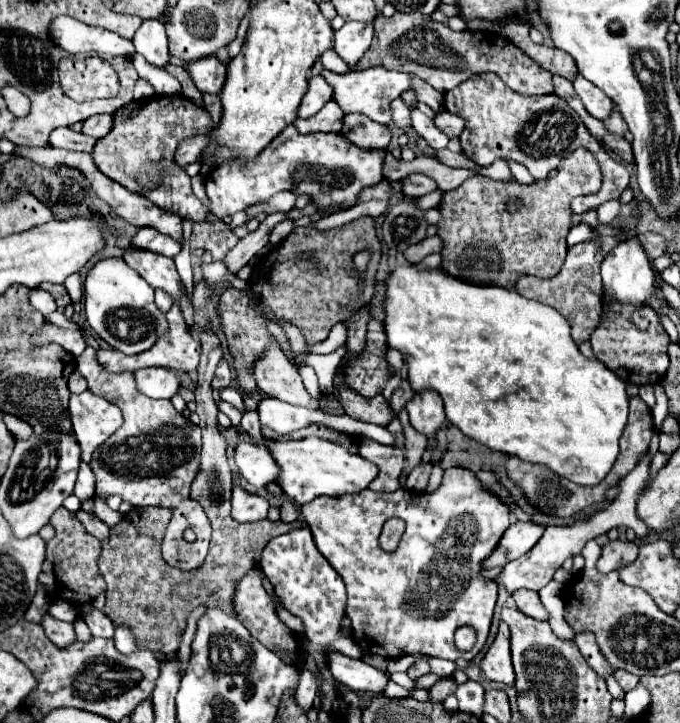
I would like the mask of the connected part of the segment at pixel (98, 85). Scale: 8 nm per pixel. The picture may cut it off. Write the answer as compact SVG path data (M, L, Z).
M93 55L85 59L59 61L61 87L67 97L87 101L93 97L113 97L119 91L119 79L109 61Z

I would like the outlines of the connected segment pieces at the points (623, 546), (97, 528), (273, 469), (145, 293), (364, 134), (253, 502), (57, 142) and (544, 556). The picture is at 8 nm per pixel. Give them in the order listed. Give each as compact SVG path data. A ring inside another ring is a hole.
M609 541L603 547L601 559L597 569L601 573L611 573L623 565L629 565L637 559L639 555L639 545L637 543L629 543L629 541Z
M77 511L75 513L77 515L77 519L83 523L83 527L93 535L93 537L97 537L99 541L103 541L103 539L107 539L109 537L109 527L101 521L101 519L97 519L93 513L87 513L87 511Z
M241 441L235 449L235 463L241 475L259 489L265 489L269 483L279 483L279 467L275 465L273 455L257 443Z
M103 259L99 261L87 275L85 279L85 317L89 327L97 333L97 337L101 337L103 341L107 341L115 351L121 351L125 355L135 355L135 353L143 353L147 351L153 341L157 341L157 337L161 337L167 329L167 321L165 315L159 313L159 309L153 303L153 289L151 285L147 285L147 281L143 281L143 277L139 277L123 259ZM117 309L135 309L135 311L147 311L153 319L153 325L143 325L145 329L137 331L139 337L137 341L127 341L127 339L119 339L115 337L109 327L107 327L107 317L111 313L115 313Z
M349 113L345 117L341 135L347 137L351 143L359 145L361 149L383 149L391 141L391 131L389 127L371 121L367 115L361 113Z
M239 485L233 487L233 509L231 509L231 515L233 515L235 521L251 523L251 521L265 519L267 517L267 509L269 509L269 501L265 497L253 495L253 493L245 491Z
M63 127L63 129L57 129L55 133L51 133L49 145L61 147L61 149L69 149L69 151L85 151L85 153L91 153L93 147L97 145L97 139L85 137L81 133L71 131L69 127Z
M645 453L637 465L617 483L619 487L619 495L611 501L611 505L607 505L601 511L595 511L593 515L589 515L583 521L575 521L571 525L563 525L563 527L547 527L543 537L539 539L539 545L535 545L535 549L531 549L531 553L511 561L505 565L505 571L499 575L499 583L505 585L505 589L509 593L517 591L517 589L531 589L531 591L539 591L541 587L545 587L551 579L553 573L561 567L561 563L569 557L575 557L581 553L581 549L585 547L587 541L597 539L599 535L623 525L623 527L631 527L637 533L637 539L645 539L649 535L647 525L643 525L643 521L639 521L635 517L635 505L637 505L637 497L639 493L645 489L647 481L649 481L649 465L651 465L651 457L649 453Z

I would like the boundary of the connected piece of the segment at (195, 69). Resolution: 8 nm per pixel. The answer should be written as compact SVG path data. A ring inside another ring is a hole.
M205 57L203 61L191 61L187 65L187 71L201 93L219 95L225 85L227 63L219 61L217 57Z

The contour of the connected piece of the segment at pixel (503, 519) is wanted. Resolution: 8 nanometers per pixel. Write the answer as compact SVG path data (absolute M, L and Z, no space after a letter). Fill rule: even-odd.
M451 467L451 469L445 469L445 475L443 475L443 481L441 485L433 491L433 493L413 493L413 491L407 491L407 489L399 489L395 493L375 493L371 489L365 489L363 493L357 493L355 497L317 497L317 501L311 501L309 505L303 505L301 507L301 515L305 517L313 537L315 537L315 543L317 543L317 549L327 557L327 561L335 567L335 571L341 575L341 579L345 581L347 585L347 607L345 607L345 615L351 619L351 639L363 649L363 653L371 653L371 655L383 655L387 659L395 659L395 657L403 657L403 655L415 655L415 653L425 653L425 655L431 655L431 657L441 657L441 659L449 659L449 661L455 661L459 657L471 661L483 647L485 639L487 639L487 633L489 633L489 625L491 625L491 617L493 617L493 607L495 607L495 601L497 601L497 583L491 581L491 579L485 579L481 577L481 563L495 551L495 547L499 545L503 533L507 531L507 525L511 525L511 517L509 517L509 509L499 505L499 501L495 501L495 497L491 497L491 493L487 493L487 489L481 487L481 481L475 477L473 471L469 469L461 469L461 467ZM391 517L399 517L407 523L407 529L397 545L395 551L387 553L379 547L379 535L381 535L381 529L385 525L387 519ZM463 625L469 625L475 629L477 633L477 641L473 645L473 649L469 651L459 651L457 645L455 645L455 631Z

